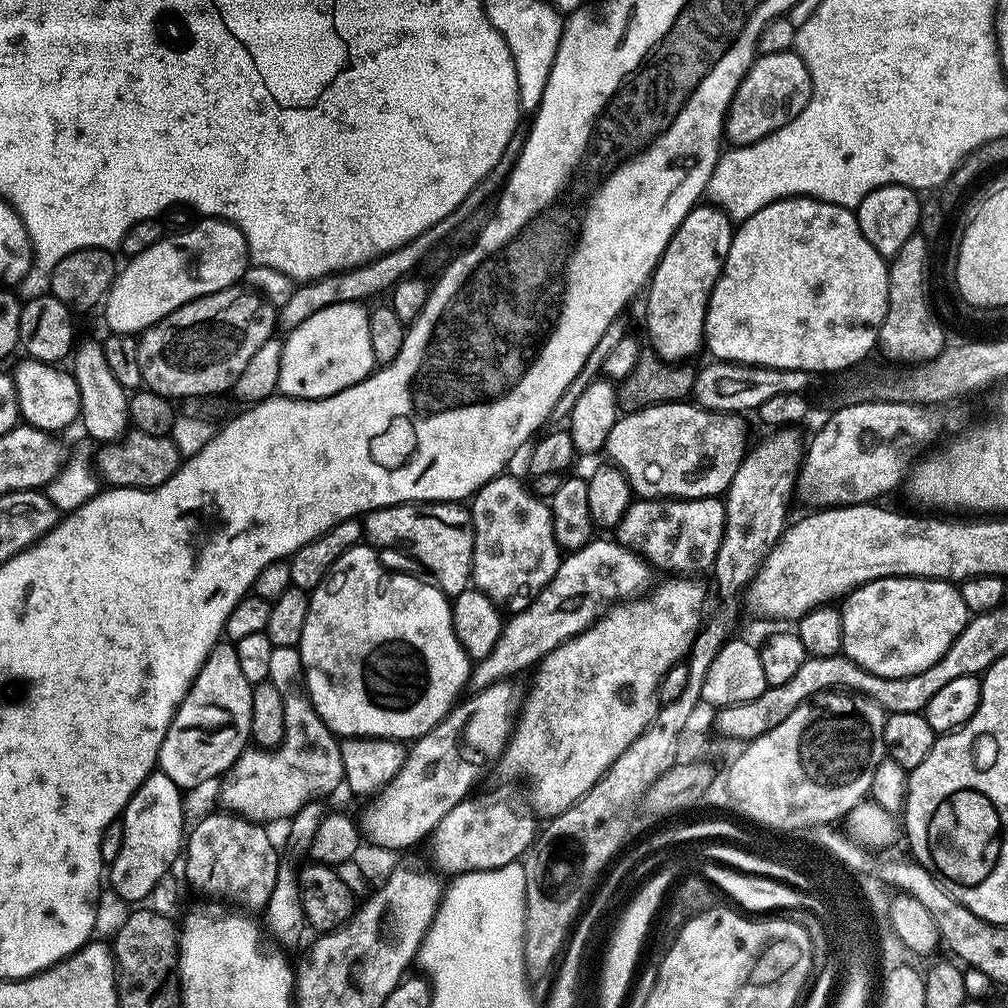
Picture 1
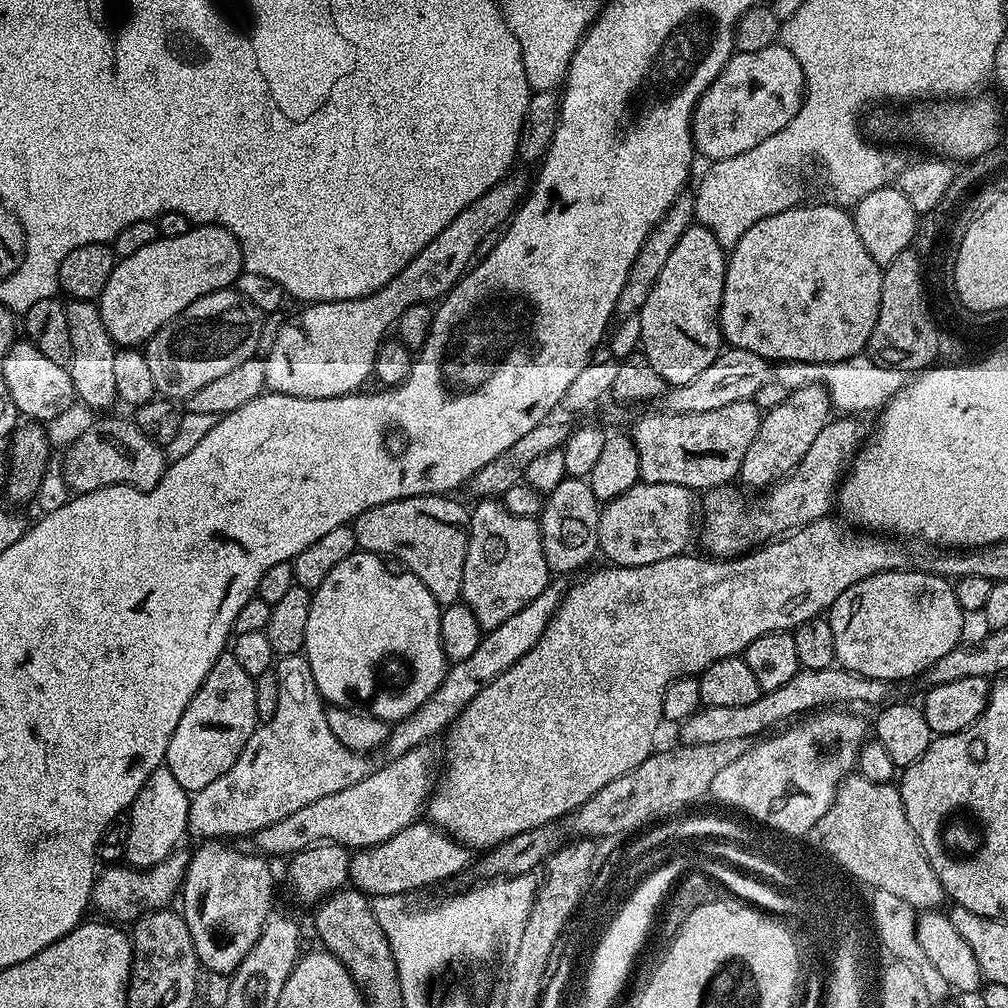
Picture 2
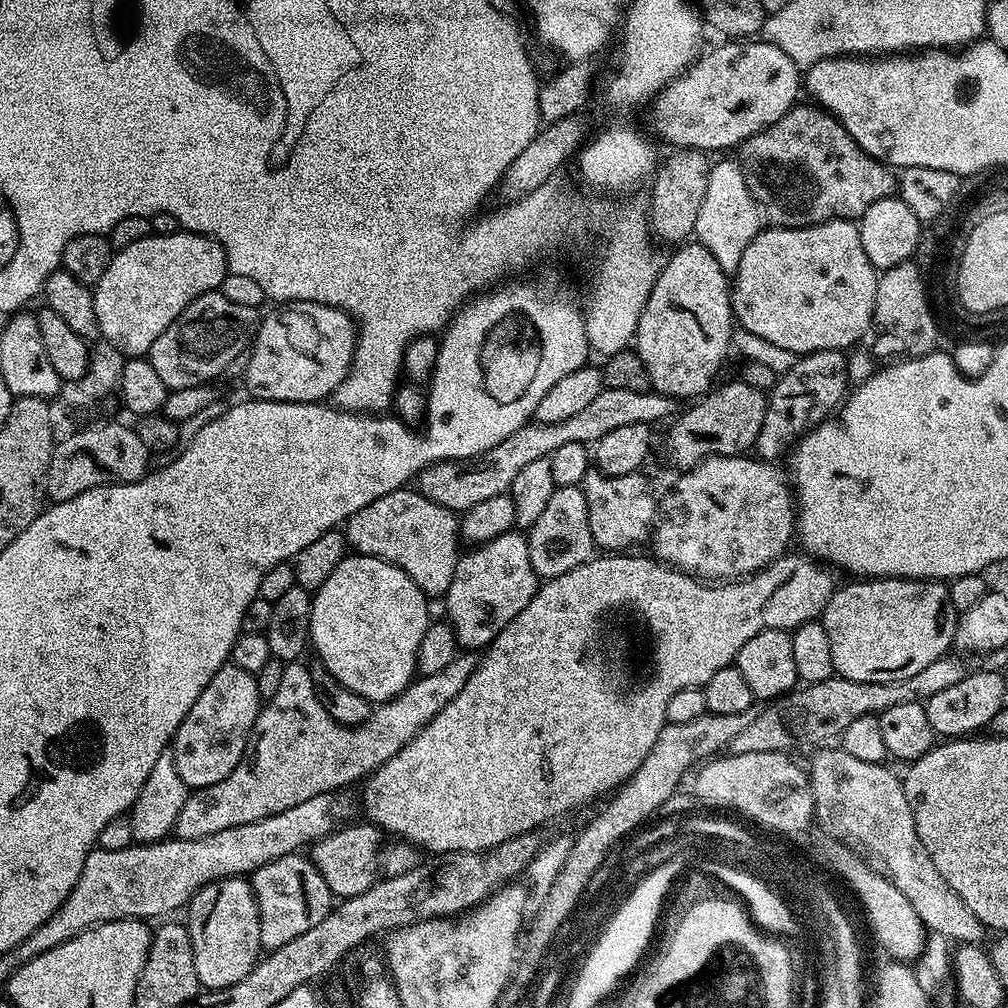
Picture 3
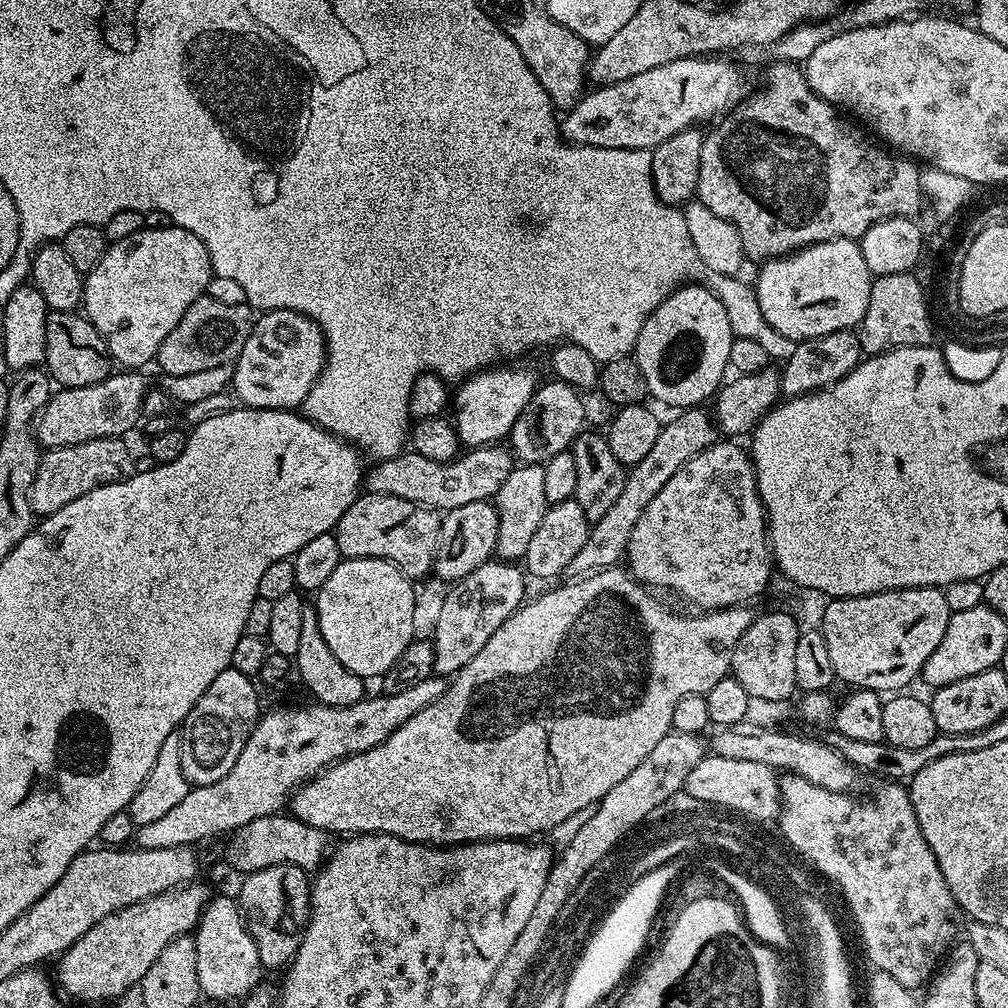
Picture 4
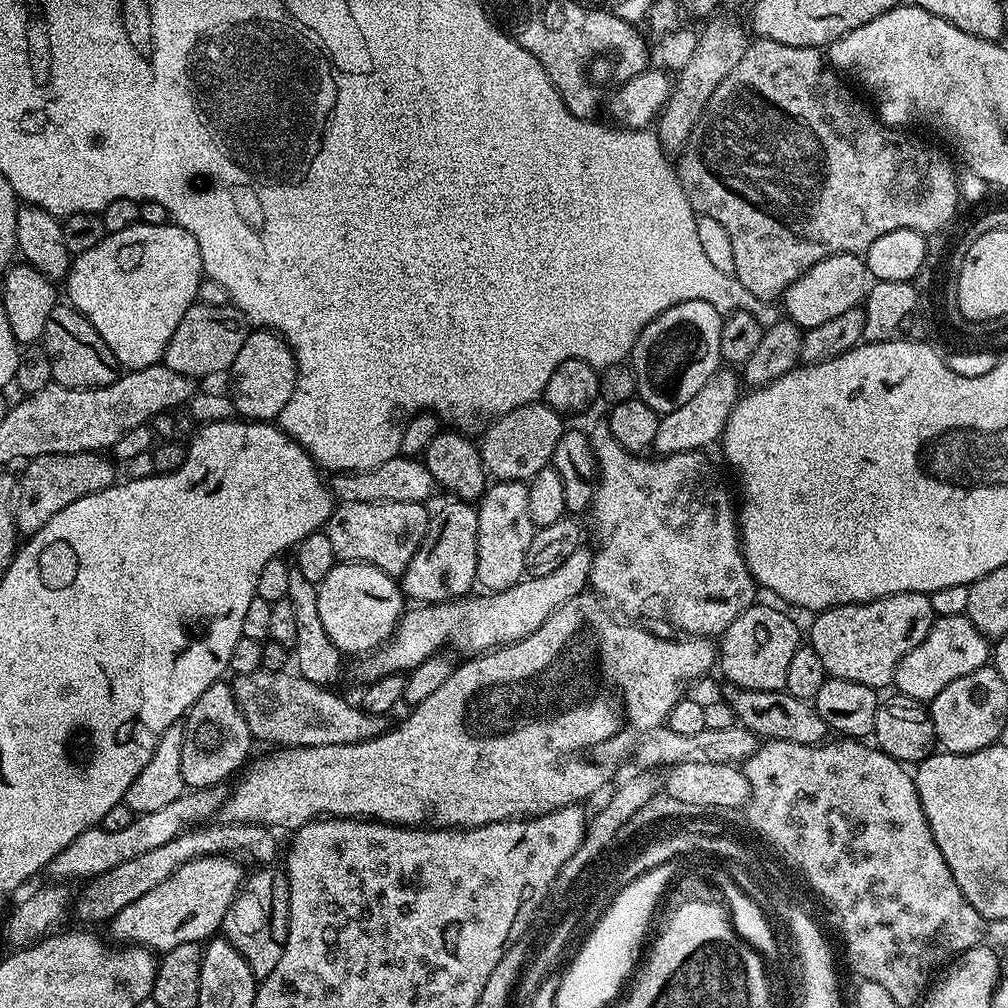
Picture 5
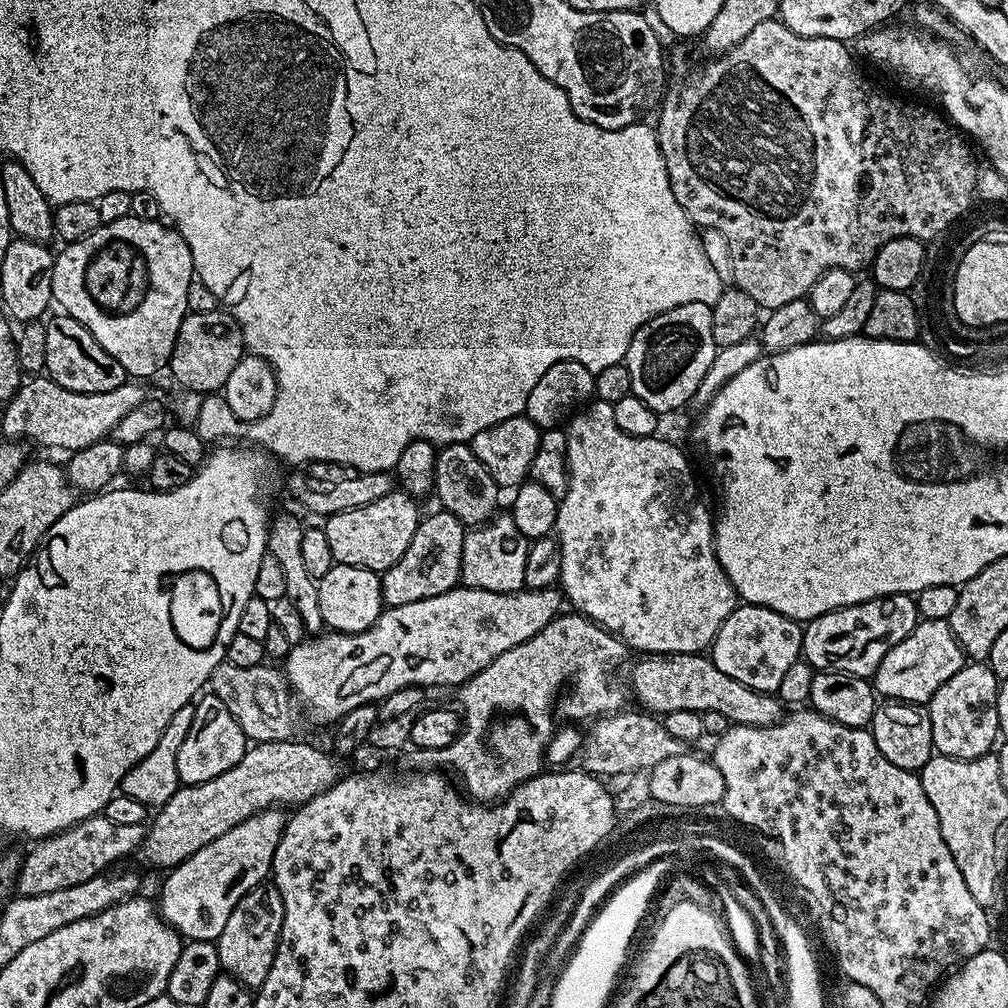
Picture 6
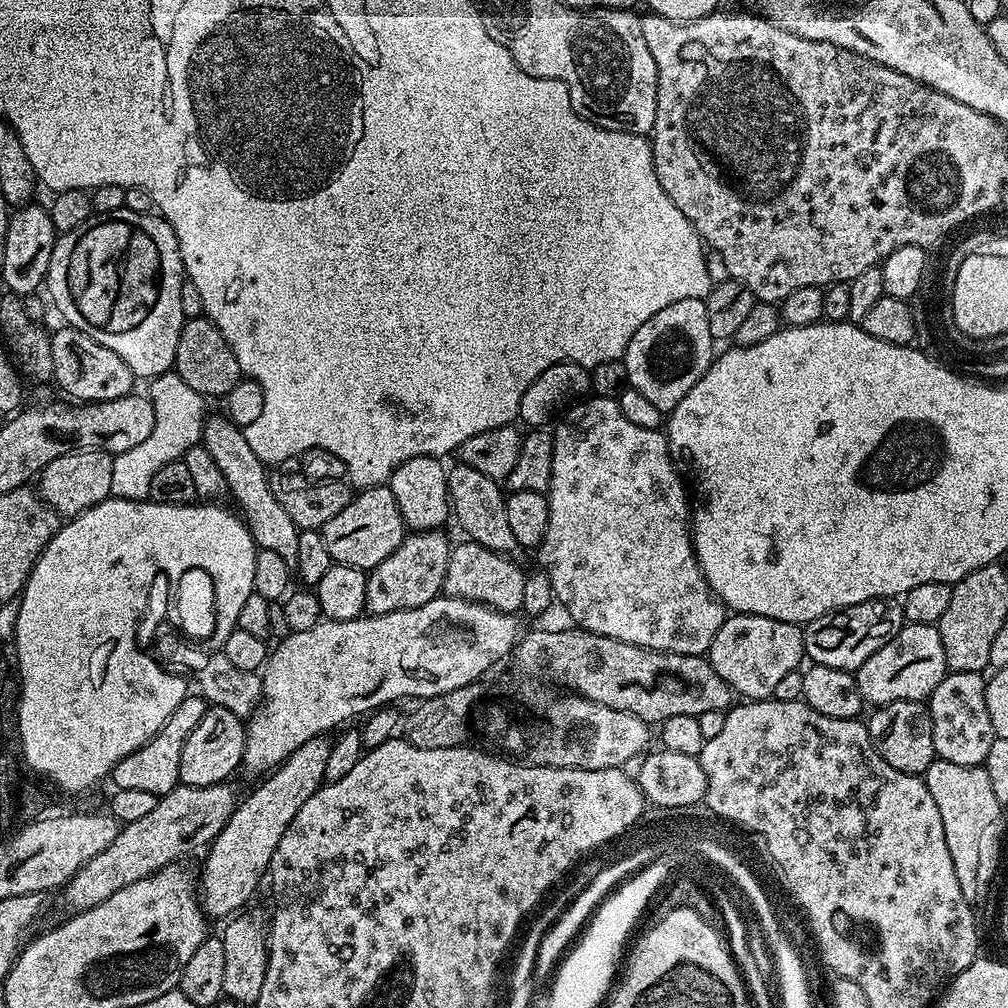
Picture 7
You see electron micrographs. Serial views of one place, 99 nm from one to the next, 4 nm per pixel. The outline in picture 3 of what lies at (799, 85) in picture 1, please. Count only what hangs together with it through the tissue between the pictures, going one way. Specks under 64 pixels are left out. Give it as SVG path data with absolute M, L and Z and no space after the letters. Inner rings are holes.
M749 38L746 40L728 40L727 42L720 42L713 52L705 51L700 59L695 64L681 74L676 80L672 80L665 86L661 92L657 92L650 101L650 109L652 108L652 128L665 140L666 143L672 144L673 149L679 150L681 148L693 148L699 152L707 152L715 154L720 152L723 148L735 149L737 146L749 140L754 134L758 134L763 128L768 128L774 122L778 122L782 118L782 114L786 114L791 108L796 107L798 97L796 95L802 92L802 72L797 68L794 62L790 62L790 58L786 58L786 54L782 54L782 50L778 50L778 46L767 44L763 38Z

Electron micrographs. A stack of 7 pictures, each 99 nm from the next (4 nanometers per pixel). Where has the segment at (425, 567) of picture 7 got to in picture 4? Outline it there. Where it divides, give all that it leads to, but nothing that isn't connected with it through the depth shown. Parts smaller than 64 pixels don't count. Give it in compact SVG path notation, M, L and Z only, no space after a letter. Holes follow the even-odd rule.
M492 500L470 502L467 506L458 506L440 516L438 546L432 563L432 572L440 580L455 582L466 578L478 566L493 559L498 536L498 514Z

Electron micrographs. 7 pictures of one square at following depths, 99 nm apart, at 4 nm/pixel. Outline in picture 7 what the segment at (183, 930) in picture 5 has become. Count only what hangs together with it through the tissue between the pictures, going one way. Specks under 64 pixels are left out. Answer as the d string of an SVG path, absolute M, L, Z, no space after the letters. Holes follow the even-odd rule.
M327 735L310 738L294 754L290 754L279 768L265 775L260 784L248 797L236 805L234 814L226 826L216 835L216 839L207 845L208 857L204 860L204 869L198 872L198 895L201 905L209 917L231 917L245 907L244 904L256 892L260 879L272 867L274 850L286 834L286 826L302 810L302 802L310 798L325 783L326 757L330 754L332 740Z

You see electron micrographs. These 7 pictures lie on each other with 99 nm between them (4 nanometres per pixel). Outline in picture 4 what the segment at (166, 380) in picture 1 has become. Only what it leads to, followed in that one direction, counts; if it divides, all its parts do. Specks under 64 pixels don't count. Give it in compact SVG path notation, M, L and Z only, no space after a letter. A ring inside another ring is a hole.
M207 294L199 296L190 310L182 314L182 322L178 322L178 326L166 334L166 342L162 342L155 363L160 364L165 377L170 377L235 362L242 346L246 346L246 338L250 338L253 323L254 312L247 303L226 306L222 302L214 302L214 298Z

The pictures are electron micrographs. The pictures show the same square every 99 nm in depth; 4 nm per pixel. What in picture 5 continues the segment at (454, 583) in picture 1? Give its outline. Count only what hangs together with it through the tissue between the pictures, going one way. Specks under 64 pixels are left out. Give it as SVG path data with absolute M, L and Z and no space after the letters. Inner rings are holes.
M414 502L337 503L326 525L337 561L369 564L390 577L403 577L428 529L430 512L426 509L424 504Z

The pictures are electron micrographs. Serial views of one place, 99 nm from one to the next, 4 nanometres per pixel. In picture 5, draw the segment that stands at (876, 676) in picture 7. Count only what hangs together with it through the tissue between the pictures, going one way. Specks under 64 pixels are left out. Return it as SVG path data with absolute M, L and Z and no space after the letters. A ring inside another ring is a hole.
M937 616L932 621L930 634L896 667L894 688L901 697L912 702L930 702L954 678L966 678L966 674L974 674L974 670L985 667L990 660L990 640L983 636L977 628L963 616Z

